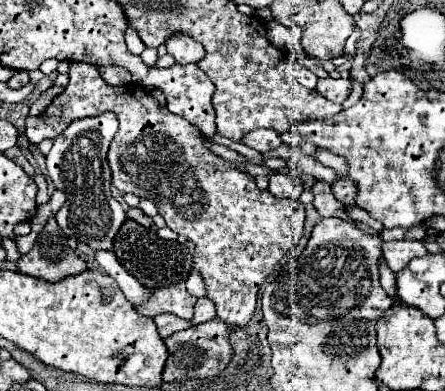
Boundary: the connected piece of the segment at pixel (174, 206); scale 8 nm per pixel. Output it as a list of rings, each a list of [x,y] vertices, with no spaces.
[[[71,63],[69,67],[69,85],[61,95],[53,99],[53,103],[45,109],[45,113],[37,117],[27,117],[25,135],[31,143],[39,145],[43,139],[55,139],[63,133],[63,129],[81,117],[101,115],[103,111],[113,111],[119,119],[119,131],[111,141],[107,161],[113,175],[113,185],[121,193],[135,193],[137,197],[151,199],[159,215],[167,221],[167,227],[179,235],[185,235],[195,243],[195,271],[203,277],[207,287],[207,299],[215,303],[217,319],[221,319],[233,331],[239,327],[247,327],[255,305],[257,293],[265,279],[275,271],[277,263],[299,243],[303,237],[303,221],[305,221],[305,205],[293,199],[279,199],[269,191],[261,191],[255,185],[255,179],[249,173],[241,173],[231,167],[225,159],[217,157],[207,149],[201,141],[201,133],[195,125],[189,125],[185,117],[169,113],[161,109],[157,101],[141,87],[141,85],[127,85],[115,87],[109,85],[97,65],[91,63]]]

